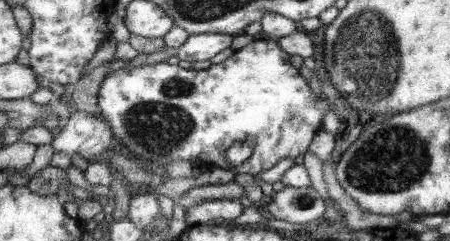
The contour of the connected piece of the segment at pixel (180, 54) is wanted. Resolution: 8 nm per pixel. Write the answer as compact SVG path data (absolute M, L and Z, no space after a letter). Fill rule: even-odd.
M190 34L188 40L175 49L175 54L182 61L190 61L192 63L208 61L214 55L222 53L224 49L228 49L234 37L234 35L225 34Z

